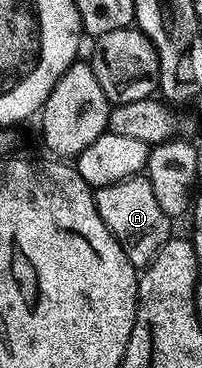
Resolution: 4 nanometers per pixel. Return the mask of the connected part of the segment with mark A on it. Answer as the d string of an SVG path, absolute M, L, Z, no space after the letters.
M146 175L131 176L116 184L94 189L95 205L109 230L117 238L117 242L125 250L129 262L136 270L142 270L150 264L152 258L165 246L165 242L173 235L172 217L161 210L160 203L153 192Z

